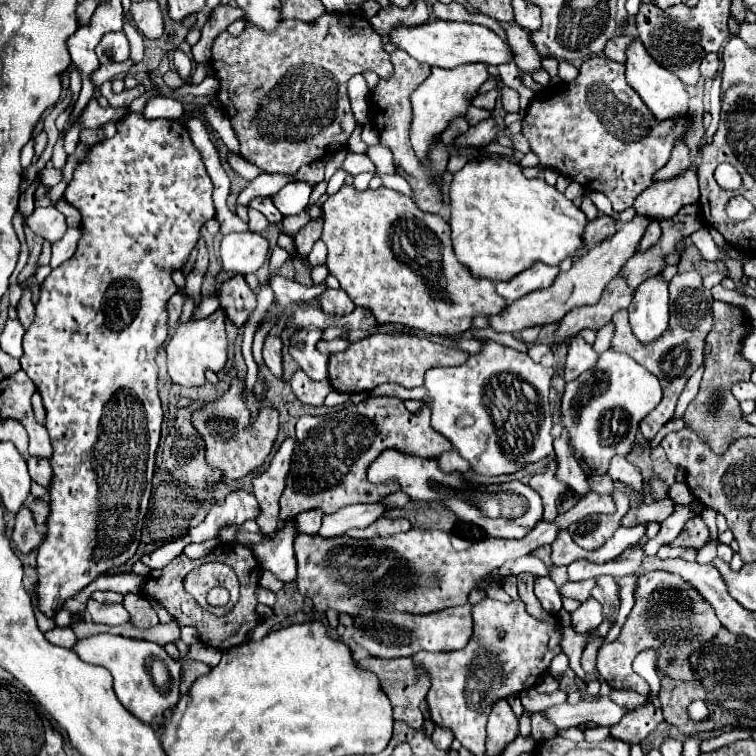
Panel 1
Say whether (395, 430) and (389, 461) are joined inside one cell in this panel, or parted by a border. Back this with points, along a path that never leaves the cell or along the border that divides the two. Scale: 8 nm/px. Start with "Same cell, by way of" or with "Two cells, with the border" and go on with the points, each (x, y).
Two cells, with the border (368, 479), (368, 468), (386, 450), (397, 450), (399, 453), (414, 455), (418, 458)

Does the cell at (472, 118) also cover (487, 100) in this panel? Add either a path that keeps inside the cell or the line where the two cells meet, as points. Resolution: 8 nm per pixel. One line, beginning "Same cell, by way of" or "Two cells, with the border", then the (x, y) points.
Two cells, with the border (471, 105), (476, 106), (477, 108), (483, 108), (484, 110), (489, 110), (490, 112), (492, 111)

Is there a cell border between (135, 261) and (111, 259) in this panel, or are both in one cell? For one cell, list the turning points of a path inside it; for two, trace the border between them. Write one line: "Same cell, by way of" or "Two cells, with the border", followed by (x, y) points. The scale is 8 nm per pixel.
Same cell, by way of (123, 252)

